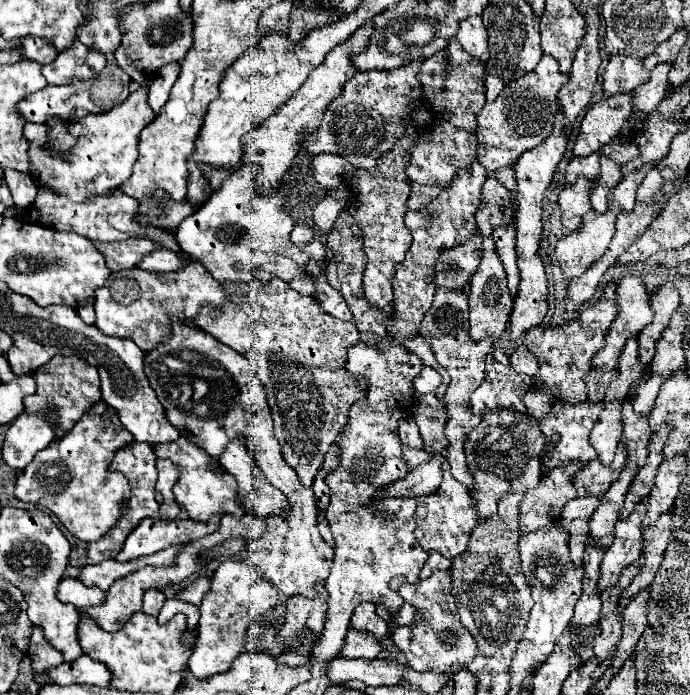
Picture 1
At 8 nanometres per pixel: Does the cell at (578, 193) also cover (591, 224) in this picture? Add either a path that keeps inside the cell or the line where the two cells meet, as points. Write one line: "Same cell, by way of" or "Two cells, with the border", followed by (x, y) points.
Two cells, with the border (565, 234), (570, 234), (572, 233), (572, 231), (582, 228), (583, 216), (586, 213), (589, 213), (591, 210)

